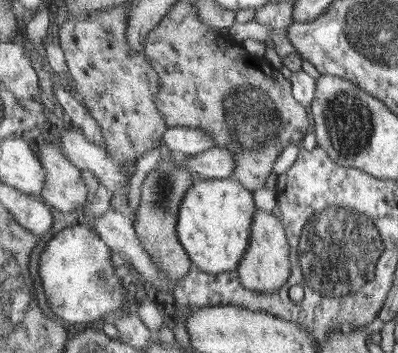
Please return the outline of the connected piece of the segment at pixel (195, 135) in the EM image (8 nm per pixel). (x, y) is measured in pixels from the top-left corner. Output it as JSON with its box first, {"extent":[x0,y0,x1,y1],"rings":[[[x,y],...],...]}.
{"extent":[163,127,216,156],"rings":[[[169,127],[163,141],[171,152],[180,152],[187,156],[200,154],[216,146],[212,134],[202,128]]]}

